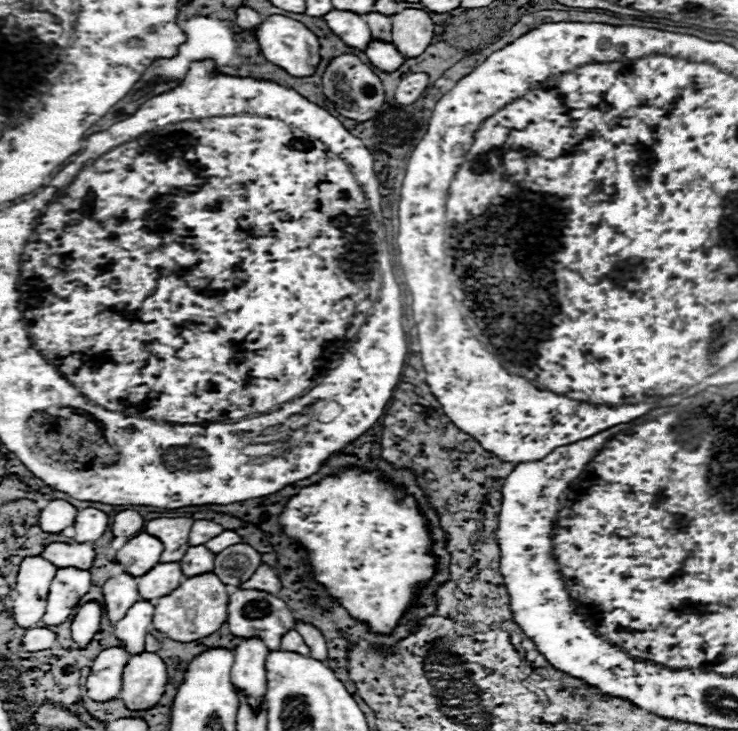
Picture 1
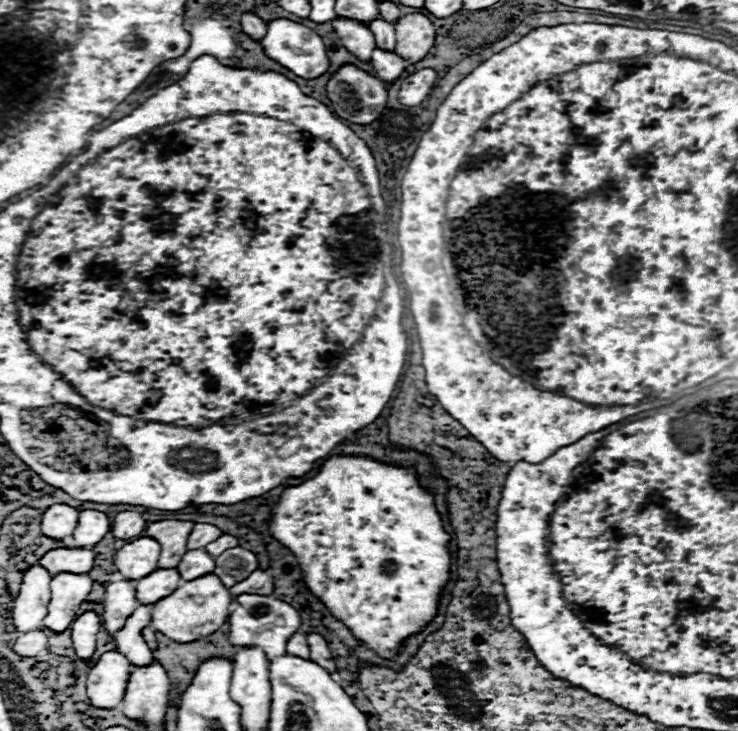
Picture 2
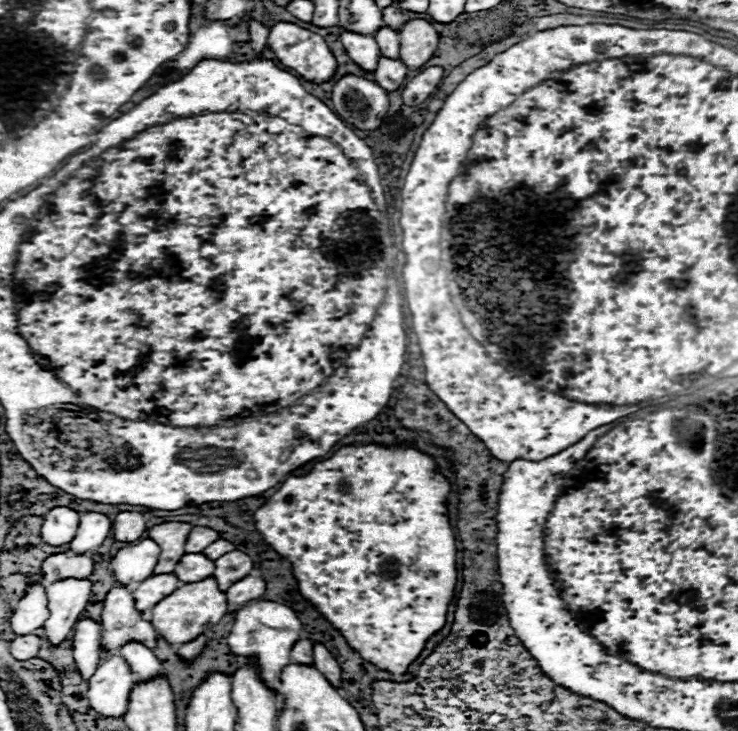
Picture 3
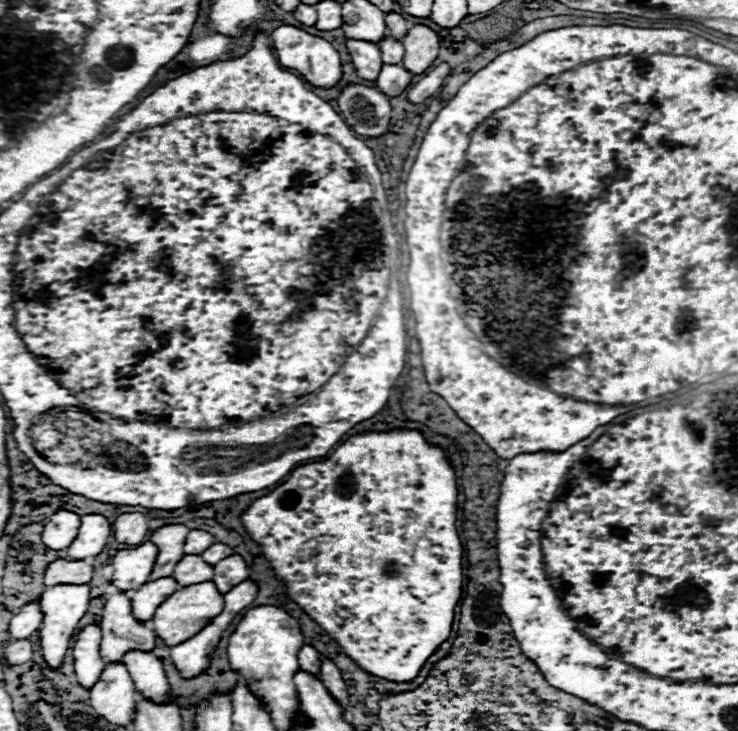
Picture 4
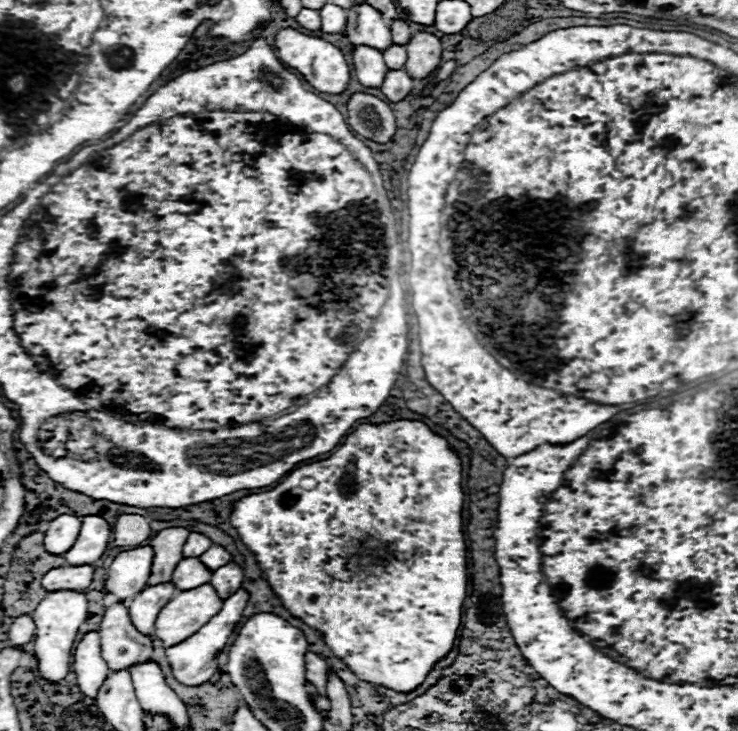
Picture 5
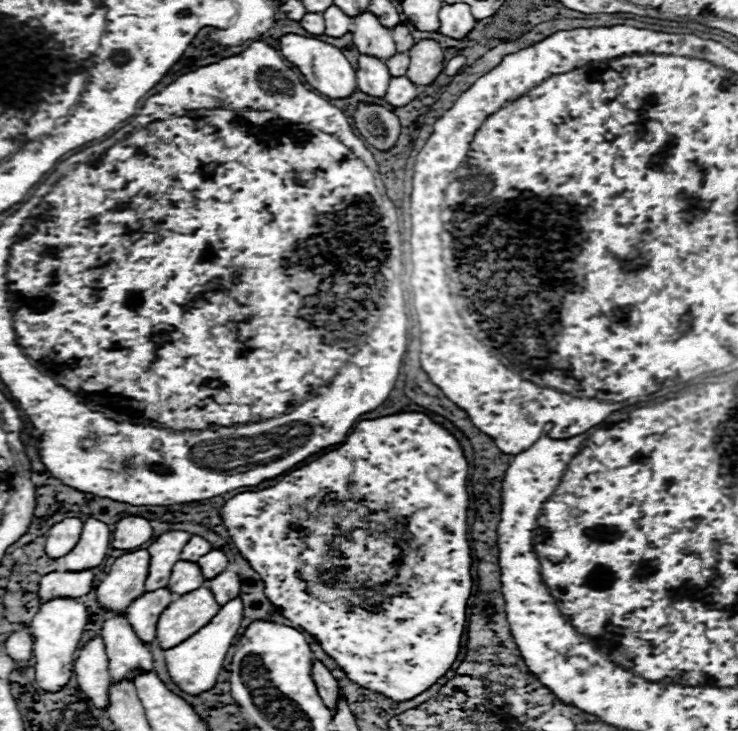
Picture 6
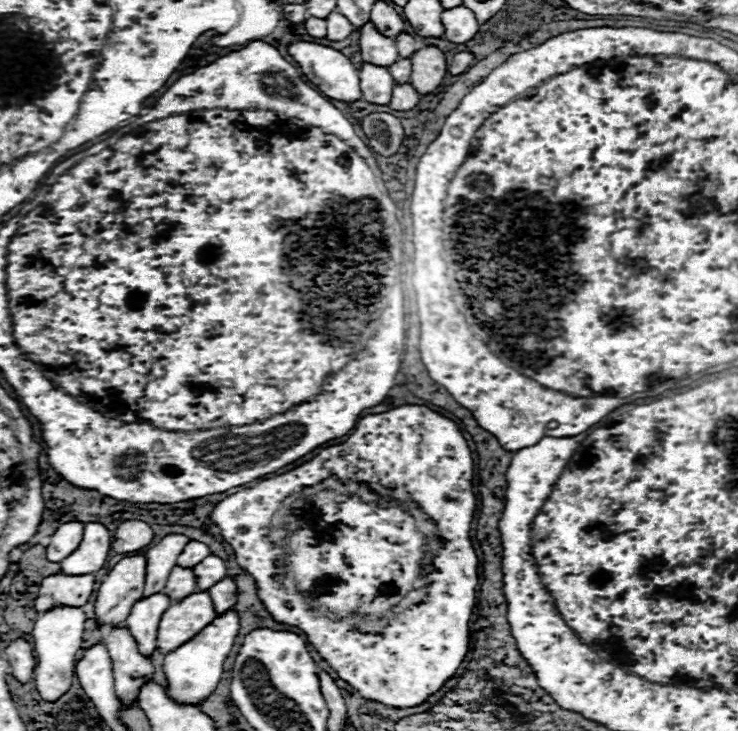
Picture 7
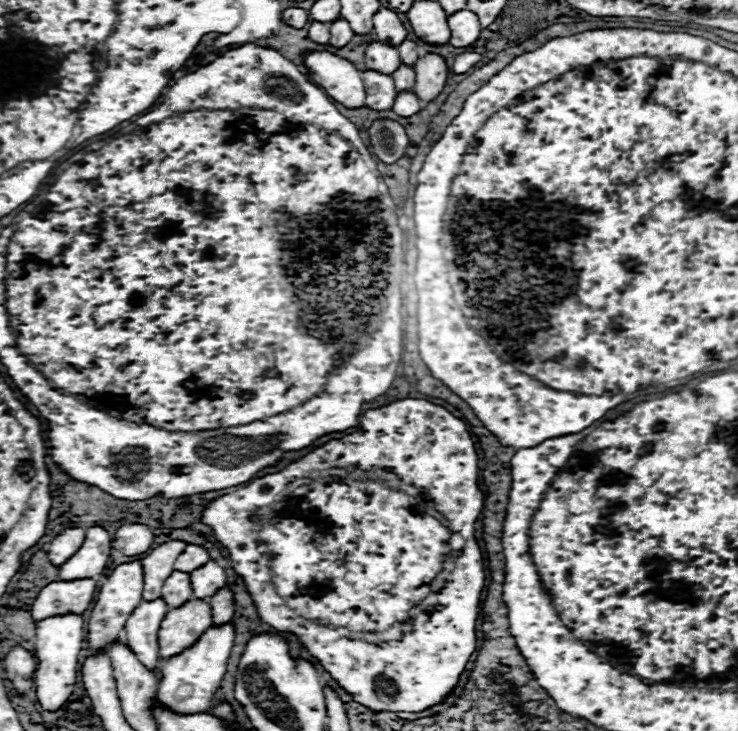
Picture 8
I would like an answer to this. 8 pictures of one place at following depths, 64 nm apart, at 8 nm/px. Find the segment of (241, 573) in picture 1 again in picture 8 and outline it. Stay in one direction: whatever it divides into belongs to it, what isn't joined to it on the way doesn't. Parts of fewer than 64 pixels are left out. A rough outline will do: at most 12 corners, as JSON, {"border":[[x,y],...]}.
{"border":[[228,586],[210,600],[216,626],[232,622],[234,594]]}

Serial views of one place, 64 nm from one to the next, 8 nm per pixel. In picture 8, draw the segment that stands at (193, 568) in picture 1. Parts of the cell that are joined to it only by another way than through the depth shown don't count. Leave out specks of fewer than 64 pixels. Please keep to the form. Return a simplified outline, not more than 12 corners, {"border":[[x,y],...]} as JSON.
{"border":[[174,570],[162,586],[168,608],[192,598],[190,574]]}

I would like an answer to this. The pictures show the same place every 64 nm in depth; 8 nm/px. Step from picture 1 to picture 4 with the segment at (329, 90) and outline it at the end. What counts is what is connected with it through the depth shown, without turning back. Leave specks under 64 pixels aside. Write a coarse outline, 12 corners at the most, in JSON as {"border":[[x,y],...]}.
{"border":[[346,86],[340,112],[356,134],[390,132],[388,96]]}

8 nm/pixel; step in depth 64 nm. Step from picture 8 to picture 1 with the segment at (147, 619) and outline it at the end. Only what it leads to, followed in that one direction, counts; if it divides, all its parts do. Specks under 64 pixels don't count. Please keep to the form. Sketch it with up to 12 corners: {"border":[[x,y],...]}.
{"border":[[178,562],[158,564],[136,578],[142,600],[176,590],[186,576]]}

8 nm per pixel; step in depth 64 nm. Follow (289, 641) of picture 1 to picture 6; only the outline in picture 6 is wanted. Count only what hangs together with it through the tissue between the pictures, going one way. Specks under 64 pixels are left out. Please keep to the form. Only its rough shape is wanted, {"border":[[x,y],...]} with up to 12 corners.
{"border":[[314,662],[312,674],[318,694],[336,712],[338,682],[322,662]]}

